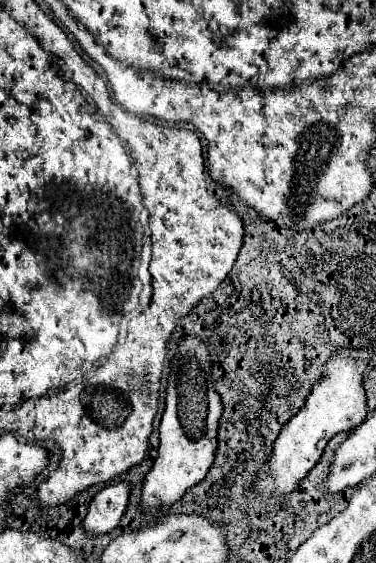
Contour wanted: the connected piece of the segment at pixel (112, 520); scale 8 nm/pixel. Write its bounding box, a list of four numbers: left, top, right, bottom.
[82,482,130,536]

